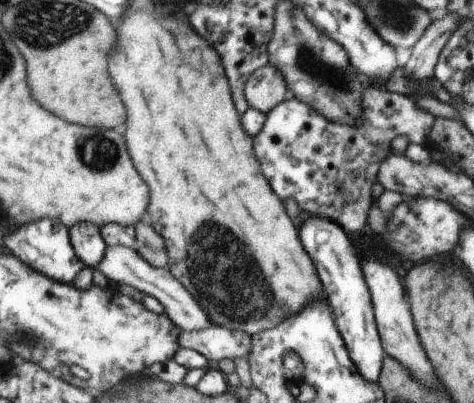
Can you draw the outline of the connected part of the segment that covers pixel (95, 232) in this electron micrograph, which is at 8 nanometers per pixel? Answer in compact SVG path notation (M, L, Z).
M78 223L70 230L72 250L85 267L95 268L102 260L106 247L99 228L90 223Z

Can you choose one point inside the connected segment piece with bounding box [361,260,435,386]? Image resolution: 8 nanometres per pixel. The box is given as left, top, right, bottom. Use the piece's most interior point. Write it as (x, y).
(393, 316)

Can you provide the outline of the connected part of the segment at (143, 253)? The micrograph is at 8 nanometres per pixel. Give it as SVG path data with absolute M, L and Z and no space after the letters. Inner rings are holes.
M141 223L135 225L135 250L144 262L150 266L164 268L167 265L168 257L164 248L163 240L158 233L153 231L151 226Z

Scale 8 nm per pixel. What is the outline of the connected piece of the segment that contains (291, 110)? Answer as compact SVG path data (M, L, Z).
M365 90L363 92L363 122L359 126L346 126L330 122L314 112L307 104L298 102L294 97L288 97L276 108L265 114L263 128L253 136L253 154L257 154L257 162L261 162L261 174L273 182L273 190L277 199L288 198L297 203L301 215L303 212L327 218L345 226L345 232L357 232L365 224L367 210L371 206L371 186L377 176L377 164L385 158L389 140L395 136L405 135L409 142L423 144L433 116L415 108L407 96L395 92L379 92Z

